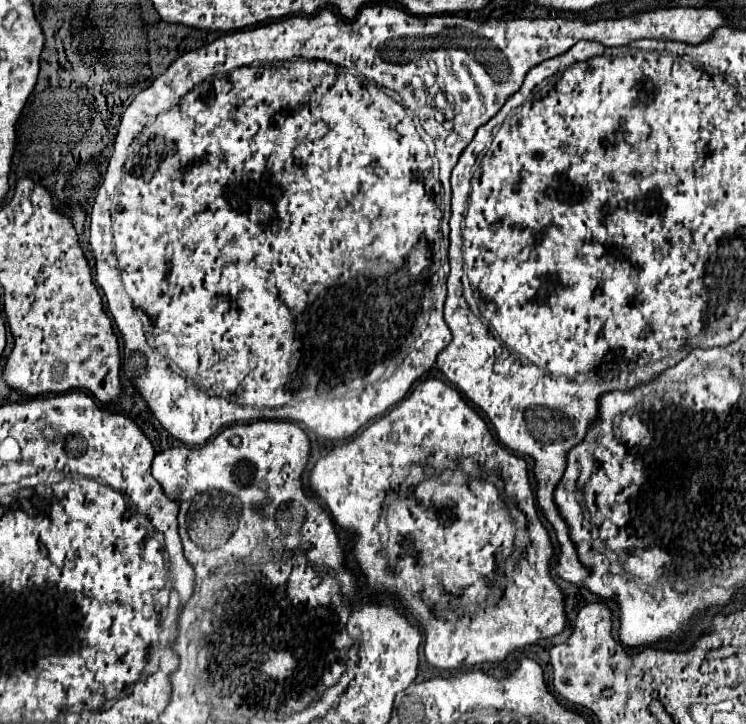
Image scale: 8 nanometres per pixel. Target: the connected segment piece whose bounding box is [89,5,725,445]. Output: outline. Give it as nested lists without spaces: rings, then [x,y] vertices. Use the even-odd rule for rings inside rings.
[[[369,5],[357,13],[355,21],[345,21],[345,17],[333,13],[331,9],[321,9],[315,15],[291,15],[291,17],[277,19],[277,21],[271,21],[271,23],[265,23],[259,27],[239,29],[239,31],[217,37],[213,43],[209,43],[205,47],[199,47],[195,51],[181,55],[177,61],[173,61],[167,67],[167,71],[163,75],[159,75],[145,91],[141,91],[131,101],[131,105],[125,109],[125,113],[121,117],[119,133],[115,137],[113,153],[105,175],[103,175],[103,183],[97,189],[93,211],[91,211],[89,245],[91,245],[91,253],[95,257],[95,281],[103,289],[107,303],[109,303],[109,311],[111,311],[115,325],[123,337],[123,373],[125,373],[125,377],[141,393],[141,397],[145,399],[151,413],[159,419],[159,423],[175,439],[179,439],[187,445],[203,445],[221,427],[227,427],[233,423],[257,421],[257,419],[295,421],[323,439],[351,437],[359,427],[363,427],[365,423],[383,415],[395,403],[399,403],[407,395],[409,387],[425,371],[431,369],[439,351],[443,351],[451,341],[451,331],[443,321],[443,301],[447,295],[447,275],[450,272],[448,248],[452,196],[451,171],[457,165],[461,151],[473,141],[475,131],[481,125],[485,125],[501,109],[505,99],[521,87],[527,71],[545,59],[565,53],[579,39],[597,41],[607,47],[627,45],[631,41],[645,39],[645,37],[647,39],[673,39],[673,41],[683,41],[683,43],[695,45],[695,43],[705,41],[713,33],[713,29],[719,25],[725,25],[723,17],[715,9],[707,9],[707,7],[651,9],[651,11],[635,13],[629,17],[599,19],[593,23],[585,23],[579,19],[561,19],[561,17],[533,19],[533,21],[528,18],[515,18],[513,21],[488,18],[487,21],[475,21],[475,19],[459,17],[459,15],[417,17],[417,15],[411,15],[411,13],[397,9],[397,7]],[[435,33],[457,33],[457,37],[451,37],[451,41],[439,39],[441,47],[437,47],[437,41],[429,41],[429,35],[433,37]],[[461,41],[465,43],[465,47],[459,45]],[[305,57],[323,59],[323,61],[309,61]],[[255,61],[273,61],[273,65],[251,65]],[[429,61],[433,61],[433,67],[437,66],[439,73],[445,72],[445,75],[449,75],[448,77],[451,75],[451,79],[453,77],[455,89],[451,90],[450,94],[459,93],[459,101],[455,101],[455,105],[459,107],[459,113],[455,113],[455,131],[459,133],[459,139],[453,145],[447,145],[445,139],[449,133],[433,117],[433,105],[427,101],[427,89],[425,89],[425,93],[423,93],[423,89],[413,91],[413,85],[411,85],[411,81],[423,81],[423,75],[429,71]],[[151,115],[157,115],[157,117],[153,117],[153,121],[149,125],[145,125]],[[441,257],[447,257],[447,275],[443,271]]]

